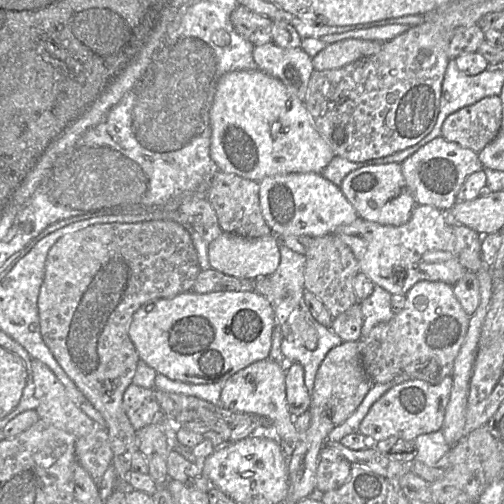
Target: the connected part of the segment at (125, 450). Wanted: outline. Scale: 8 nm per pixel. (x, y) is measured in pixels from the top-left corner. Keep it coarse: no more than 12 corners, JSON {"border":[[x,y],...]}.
{"border":[[171,220],[91,225],[48,253],[41,335],[105,421],[116,489],[136,431],[128,333],[201,271]]}

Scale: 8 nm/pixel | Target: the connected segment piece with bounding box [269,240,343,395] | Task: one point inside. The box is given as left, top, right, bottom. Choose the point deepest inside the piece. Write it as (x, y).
(292, 316)

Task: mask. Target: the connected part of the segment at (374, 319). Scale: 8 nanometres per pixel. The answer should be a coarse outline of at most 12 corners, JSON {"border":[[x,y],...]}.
{"border":[[375,285],[359,301],[363,315],[362,337],[377,324],[392,319],[391,296]]}

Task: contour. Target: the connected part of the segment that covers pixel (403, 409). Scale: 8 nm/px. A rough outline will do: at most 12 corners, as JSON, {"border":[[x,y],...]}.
{"border":[[410,379],[384,393],[359,432],[414,441],[442,429],[453,386]]}

